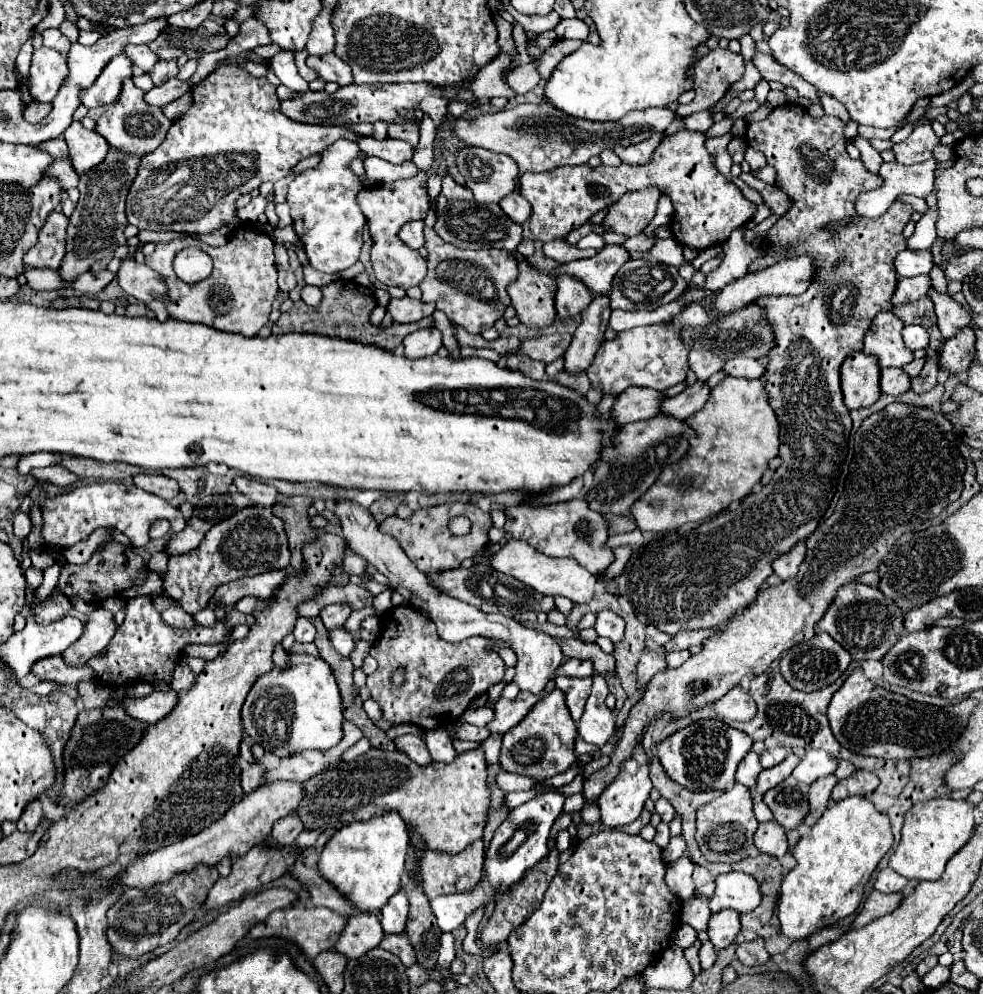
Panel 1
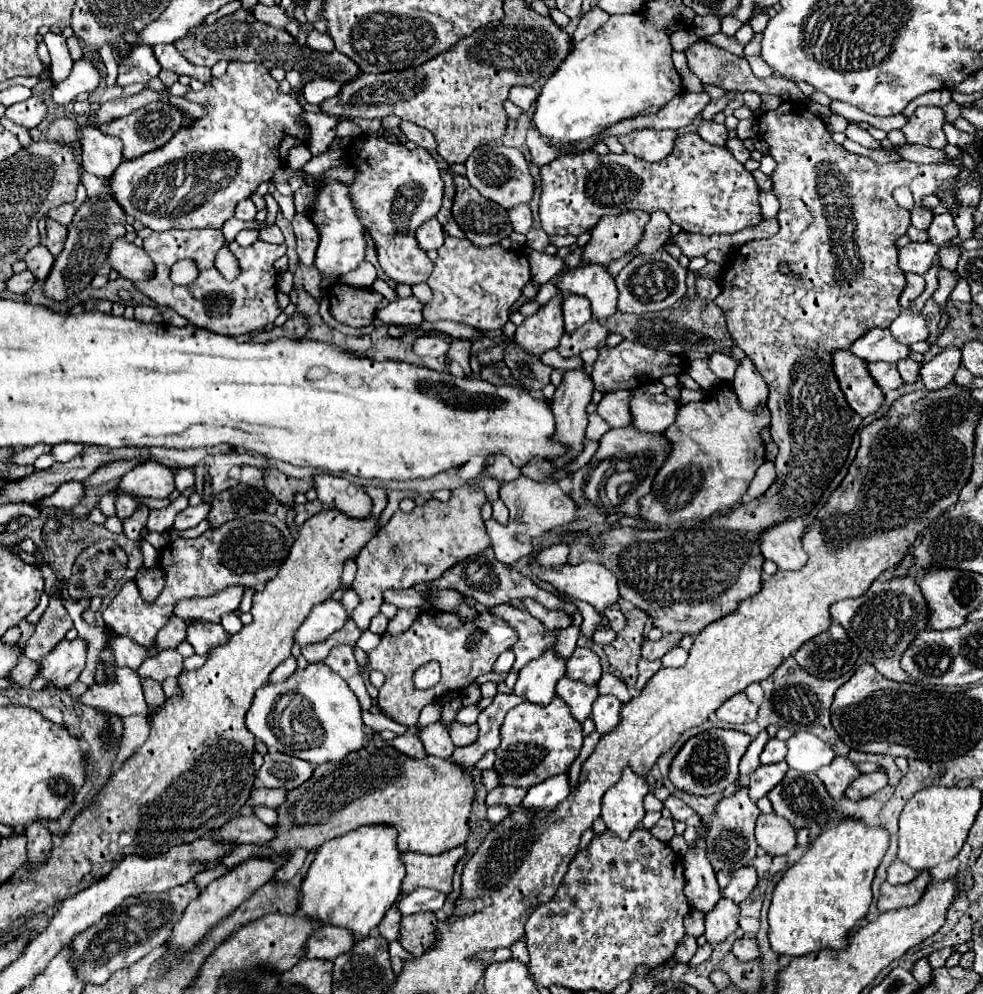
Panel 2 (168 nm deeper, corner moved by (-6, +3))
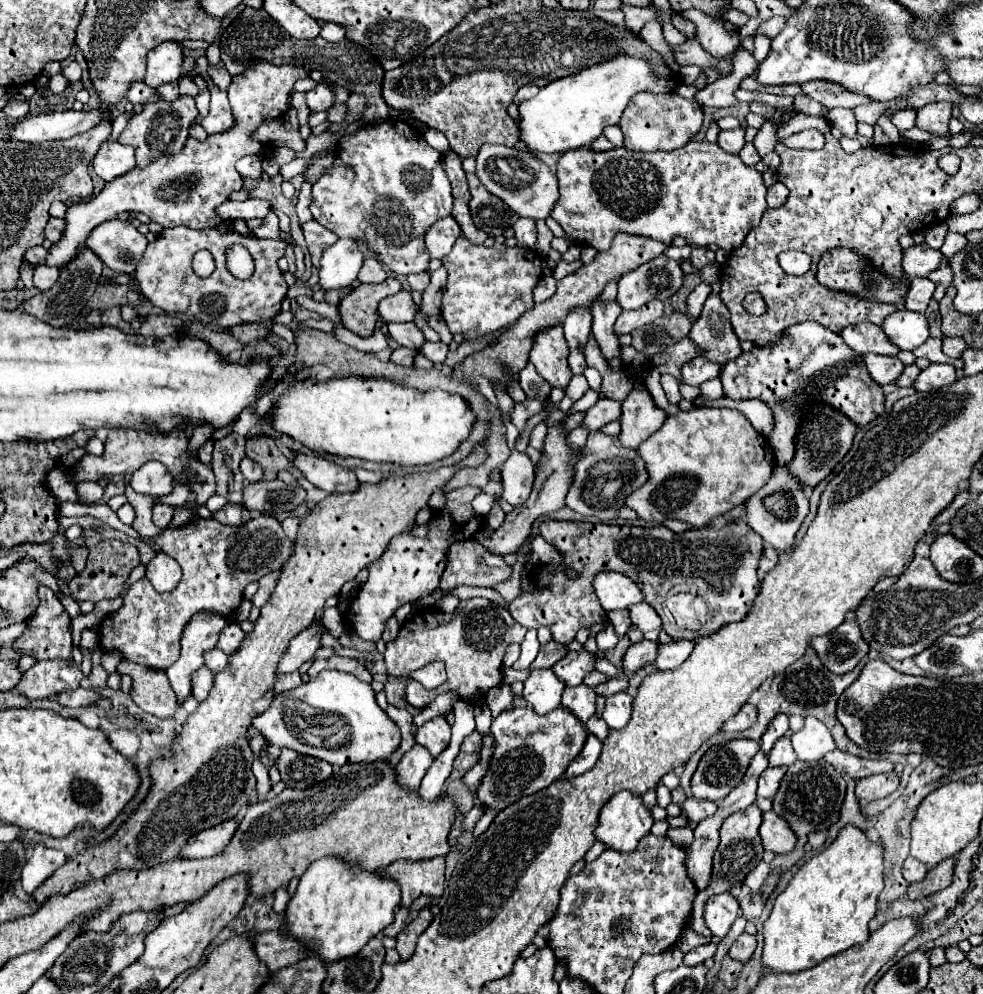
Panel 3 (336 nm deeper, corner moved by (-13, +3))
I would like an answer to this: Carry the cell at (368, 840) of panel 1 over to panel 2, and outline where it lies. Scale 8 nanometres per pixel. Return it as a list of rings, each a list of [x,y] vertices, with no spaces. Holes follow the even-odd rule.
[[[387,824],[361,826],[325,842],[305,874],[299,908],[323,924],[351,928],[357,938],[367,936],[401,894],[405,866],[397,848],[397,830]]]

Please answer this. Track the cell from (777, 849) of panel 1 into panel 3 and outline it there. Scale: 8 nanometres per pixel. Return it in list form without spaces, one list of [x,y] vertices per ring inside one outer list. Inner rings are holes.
[[[772,810],[762,814],[760,838],[764,850],[770,850],[774,854],[786,854],[796,846],[796,836],[792,836],[788,822],[778,814],[774,814]]]

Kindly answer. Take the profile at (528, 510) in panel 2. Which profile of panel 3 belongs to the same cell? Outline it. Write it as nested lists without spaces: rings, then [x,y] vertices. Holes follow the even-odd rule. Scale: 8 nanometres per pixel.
[[[512,450],[510,458],[500,466],[500,472],[504,484],[502,498],[512,506],[524,504],[534,484],[534,468],[530,458],[524,452]]]

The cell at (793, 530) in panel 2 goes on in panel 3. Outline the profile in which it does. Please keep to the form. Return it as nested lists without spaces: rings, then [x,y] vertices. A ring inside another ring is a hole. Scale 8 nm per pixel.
[[[788,466],[776,468],[770,480],[746,500],[746,522],[756,534],[762,536],[766,544],[774,546],[778,552],[786,552],[792,546],[794,536],[800,524],[804,522],[806,514],[808,514],[808,498],[804,496],[800,480],[792,476]]]

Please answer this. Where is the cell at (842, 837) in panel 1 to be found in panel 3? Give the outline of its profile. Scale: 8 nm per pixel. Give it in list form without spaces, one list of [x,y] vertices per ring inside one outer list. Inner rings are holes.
[[[846,826],[840,830],[838,838],[822,850],[818,856],[810,858],[790,880],[788,888],[776,898],[770,918],[764,922],[764,950],[762,966],[772,972],[800,972],[808,970],[828,956],[848,950],[854,944],[868,940],[868,922],[876,914],[878,894],[884,888],[882,882],[882,850],[880,844],[870,842],[862,830],[856,826]]]

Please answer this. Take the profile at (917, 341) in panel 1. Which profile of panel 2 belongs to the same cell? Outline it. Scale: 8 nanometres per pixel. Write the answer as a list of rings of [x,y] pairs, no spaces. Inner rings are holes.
[[[901,314],[901,316],[897,316],[897,320],[891,324],[891,332],[903,344],[913,344],[913,342],[929,338],[927,324],[919,314]]]

